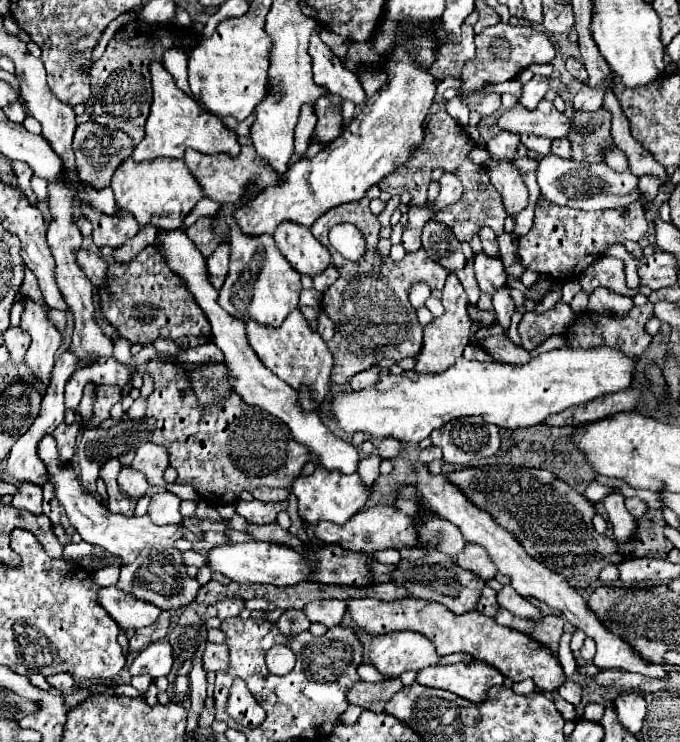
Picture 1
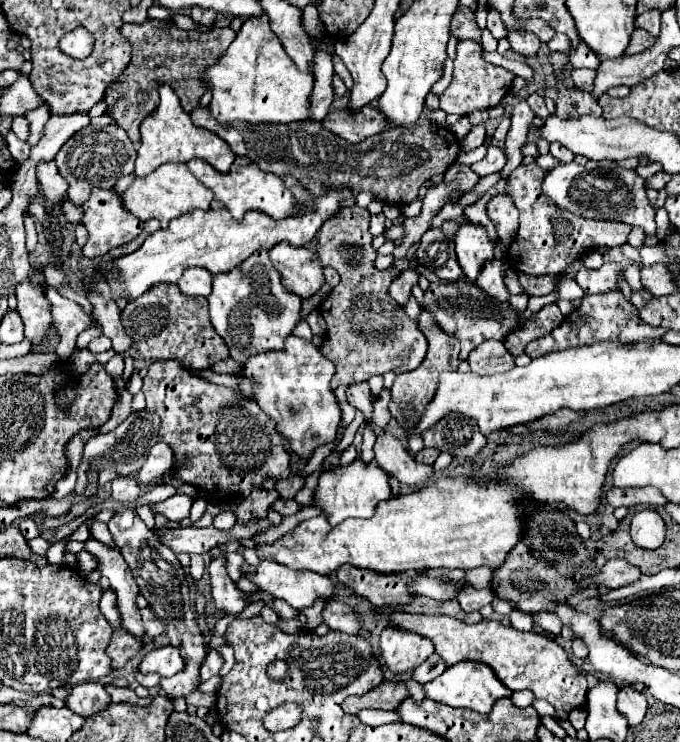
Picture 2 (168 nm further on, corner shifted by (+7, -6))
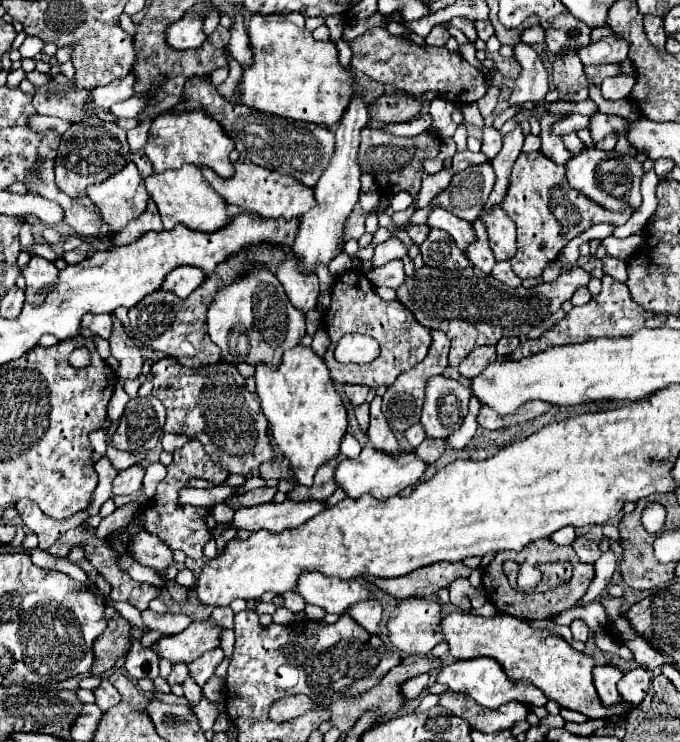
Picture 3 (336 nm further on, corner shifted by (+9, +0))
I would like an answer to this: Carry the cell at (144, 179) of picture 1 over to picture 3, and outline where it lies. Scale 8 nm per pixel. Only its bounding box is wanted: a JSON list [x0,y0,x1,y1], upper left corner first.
[145,164,231,232]

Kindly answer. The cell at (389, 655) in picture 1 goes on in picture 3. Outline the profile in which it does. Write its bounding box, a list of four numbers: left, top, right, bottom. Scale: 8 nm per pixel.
[387,598,443,654]

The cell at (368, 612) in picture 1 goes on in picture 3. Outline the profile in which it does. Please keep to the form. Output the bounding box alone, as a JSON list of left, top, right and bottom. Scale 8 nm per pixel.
[441,610,633,718]

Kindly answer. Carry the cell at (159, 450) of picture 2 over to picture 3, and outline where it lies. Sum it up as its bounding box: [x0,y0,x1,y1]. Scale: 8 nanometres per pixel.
[161,434,191,452]

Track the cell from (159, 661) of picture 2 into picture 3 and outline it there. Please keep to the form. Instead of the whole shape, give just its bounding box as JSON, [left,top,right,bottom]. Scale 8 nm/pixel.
[159,620,223,664]

